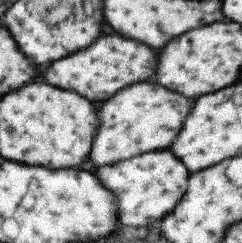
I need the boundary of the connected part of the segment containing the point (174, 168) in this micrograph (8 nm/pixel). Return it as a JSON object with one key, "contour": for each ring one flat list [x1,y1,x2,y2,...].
{"contour":[[171,149,143,153,121,161,119,164,102,166,97,171,99,180,103,180,103,184,107,184,107,188,111,188,115,192,116,209,118,210,120,224,134,227,157,225,164,219,165,215,170,215,187,190,190,174,191,172,186,164,183,164,183,161,175,156]]}

